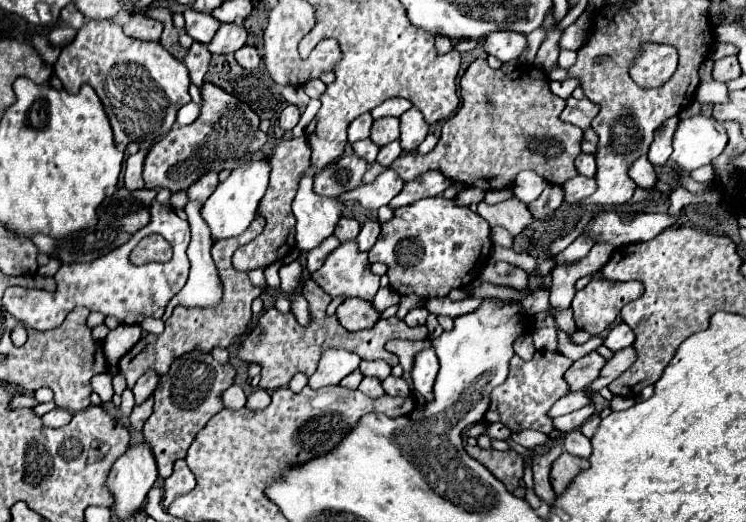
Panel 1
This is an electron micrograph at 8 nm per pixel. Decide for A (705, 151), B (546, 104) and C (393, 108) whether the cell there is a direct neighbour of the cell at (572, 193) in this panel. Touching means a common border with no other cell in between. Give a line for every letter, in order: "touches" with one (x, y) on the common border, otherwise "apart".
A: apart
B: touches (570, 178)
C: apart

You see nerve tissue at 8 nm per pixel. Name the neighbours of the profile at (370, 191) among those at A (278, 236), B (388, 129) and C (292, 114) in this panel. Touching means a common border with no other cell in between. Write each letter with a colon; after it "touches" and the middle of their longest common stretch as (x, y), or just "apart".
A: apart
B: apart
C: apart

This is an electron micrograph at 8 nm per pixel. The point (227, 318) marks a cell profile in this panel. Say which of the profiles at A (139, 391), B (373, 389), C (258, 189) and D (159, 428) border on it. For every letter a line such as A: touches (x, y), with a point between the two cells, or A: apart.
A: touches (144, 373)
B: apart
C: touches (236, 235)
D: touches (181, 356)

